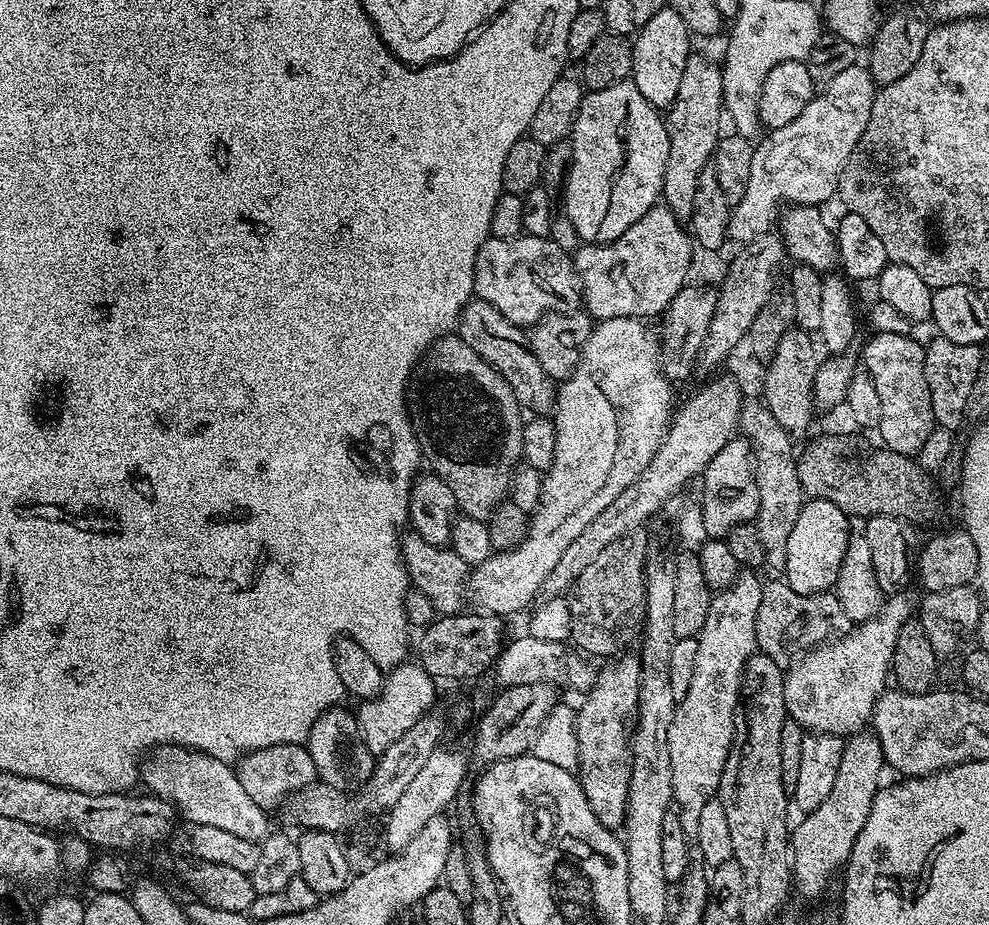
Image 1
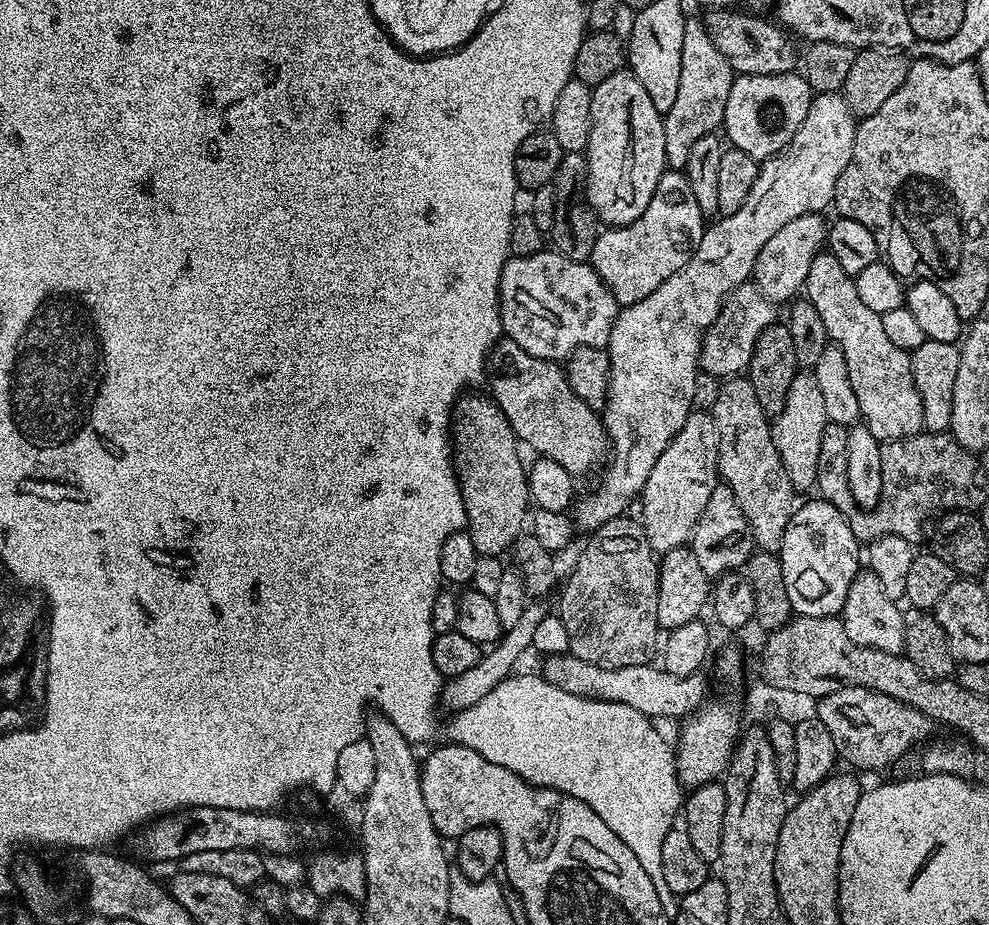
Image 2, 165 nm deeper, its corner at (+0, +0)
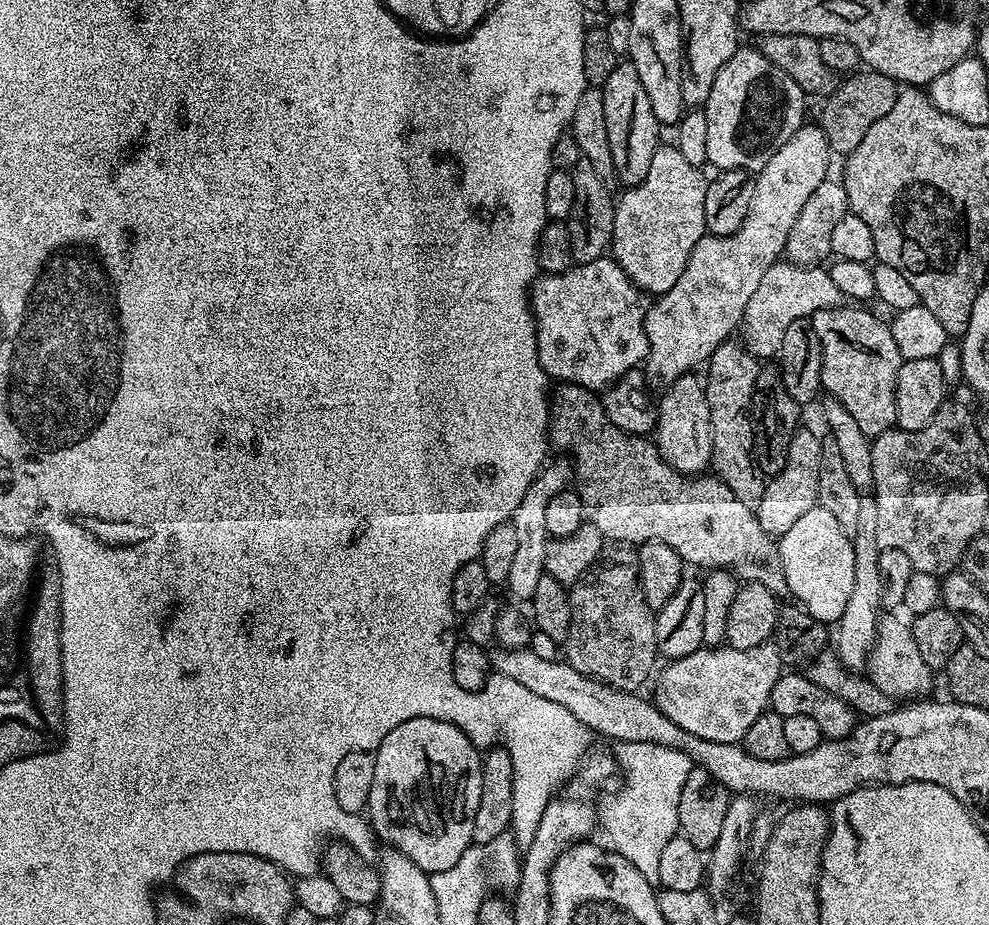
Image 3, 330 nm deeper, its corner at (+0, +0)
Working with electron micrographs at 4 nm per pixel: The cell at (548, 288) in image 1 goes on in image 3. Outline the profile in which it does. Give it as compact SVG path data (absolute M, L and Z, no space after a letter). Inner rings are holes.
M608 254L599 256L594 262L576 264L573 267L567 268L564 272L541 275L536 283L532 285L530 303L532 305L532 316L536 319L538 362L542 362L542 370L553 381L565 384L577 384L579 388L591 388L593 390L611 388L617 380L621 380L632 368L640 368L648 359L648 339L646 338L646 330L644 329L644 319L648 313L649 305L647 303L644 304L644 300L646 300L645 293L641 292L632 283L632 280L626 274L626 270L622 270L622 266L618 266L618 262Z

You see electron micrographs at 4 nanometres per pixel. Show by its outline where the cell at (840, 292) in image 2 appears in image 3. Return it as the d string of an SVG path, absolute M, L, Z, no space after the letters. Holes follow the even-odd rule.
M867 307L817 310L810 323L822 346L821 389L854 417L862 434L875 438L895 425L896 383L902 361L891 327L864 308Z

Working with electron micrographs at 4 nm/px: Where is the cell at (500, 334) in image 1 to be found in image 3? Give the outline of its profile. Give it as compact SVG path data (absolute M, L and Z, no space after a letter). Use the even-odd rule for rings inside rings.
M561 383L560 388L551 393L550 396L550 423L548 425L548 438L553 449L565 448L570 455L576 456L576 468L574 464L574 491L580 495L580 501L584 507L584 519L587 523L598 526L598 530L604 535L605 541L612 542L617 540L618 543L624 544L620 546L639 546L646 542L662 542L666 546L670 546L670 550L674 550L680 555L680 559L685 565L692 566L697 564L703 570L723 570L732 573L737 581L747 582L750 584L761 584L766 586L766 590L770 590L777 598L784 598L789 595L786 586L786 574L782 570L782 558L780 557L779 543L766 530L762 530L762 526L758 522L755 511L749 505L744 504L738 499L728 487L723 484L720 479L712 474L692 474L688 475L678 470L674 470L662 458L662 454L656 449L655 443L651 439L645 438L640 434L629 434L623 432L618 426L614 426L614 422L610 422L610 418L604 409L604 401L591 388L579 388L577 384Z

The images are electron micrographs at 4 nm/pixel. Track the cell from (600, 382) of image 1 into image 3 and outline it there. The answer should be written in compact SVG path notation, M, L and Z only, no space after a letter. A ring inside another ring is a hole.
M818 126L808 127L799 128L786 146L755 173L754 198L740 229L729 236L705 234L694 246L682 278L649 307L644 319L648 339L646 375L653 385L670 385L710 359L714 350L731 337L728 335L741 327L746 306L766 270L784 256L790 226L794 226L810 194L830 176L826 134Z

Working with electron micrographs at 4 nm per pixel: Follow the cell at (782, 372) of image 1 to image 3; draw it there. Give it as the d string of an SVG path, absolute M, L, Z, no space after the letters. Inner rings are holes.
M797 430L790 442L790 450L786 454L786 466L776 476L765 483L762 498L755 505L754 511L762 530L766 530L773 538L778 538L806 514L806 510L818 504L818 468L822 466L823 439L812 432Z

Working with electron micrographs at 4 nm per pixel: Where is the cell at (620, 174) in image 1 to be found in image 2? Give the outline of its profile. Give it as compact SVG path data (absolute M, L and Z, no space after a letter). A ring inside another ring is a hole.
M621 70L610 74L606 82L592 88L590 102L590 138L586 149L588 161L588 179L586 181L586 204L596 214L601 225L621 228L624 224L634 222L650 206L656 187L664 177L668 159L666 158L666 138L664 137L664 117L654 110L650 94L638 82L631 70Z

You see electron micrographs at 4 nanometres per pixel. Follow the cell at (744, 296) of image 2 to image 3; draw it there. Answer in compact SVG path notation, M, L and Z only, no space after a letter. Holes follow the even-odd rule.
M778 262L766 270L758 290L754 290L744 311L742 333L746 347L761 361L771 361L768 360L771 356L772 359L779 357L782 337L786 335L790 322L811 318L817 310L835 308L843 305L845 300L838 286L834 286L827 267Z

